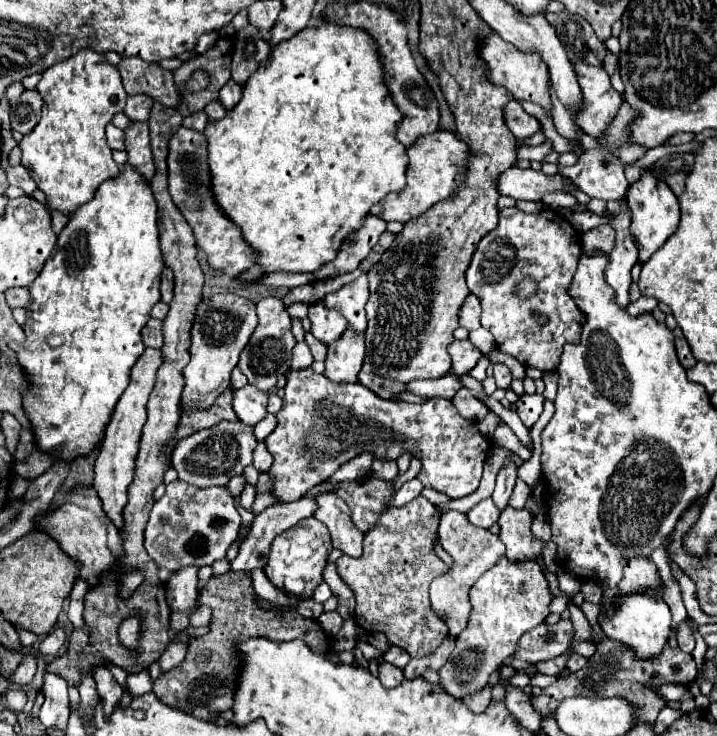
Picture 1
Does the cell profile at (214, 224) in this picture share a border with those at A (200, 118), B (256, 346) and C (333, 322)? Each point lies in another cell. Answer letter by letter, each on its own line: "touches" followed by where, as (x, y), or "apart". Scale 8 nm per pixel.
A: touches (192, 129)
B: apart
C: apart

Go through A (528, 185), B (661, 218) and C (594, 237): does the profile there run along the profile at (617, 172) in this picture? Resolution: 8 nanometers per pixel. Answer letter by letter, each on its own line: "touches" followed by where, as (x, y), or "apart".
A: touches (574, 183)
B: touches (626, 192)
C: apart

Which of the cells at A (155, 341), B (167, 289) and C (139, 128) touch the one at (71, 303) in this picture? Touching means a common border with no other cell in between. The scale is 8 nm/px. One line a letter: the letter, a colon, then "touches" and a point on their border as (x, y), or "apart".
A: touches (140, 334)
B: touches (160, 283)
C: touches (139, 171)

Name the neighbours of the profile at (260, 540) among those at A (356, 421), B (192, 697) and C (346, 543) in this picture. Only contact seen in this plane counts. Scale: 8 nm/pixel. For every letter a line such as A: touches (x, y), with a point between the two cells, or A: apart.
A: touches (290, 501)
B: touches (241, 570)
C: touches (316, 505)

